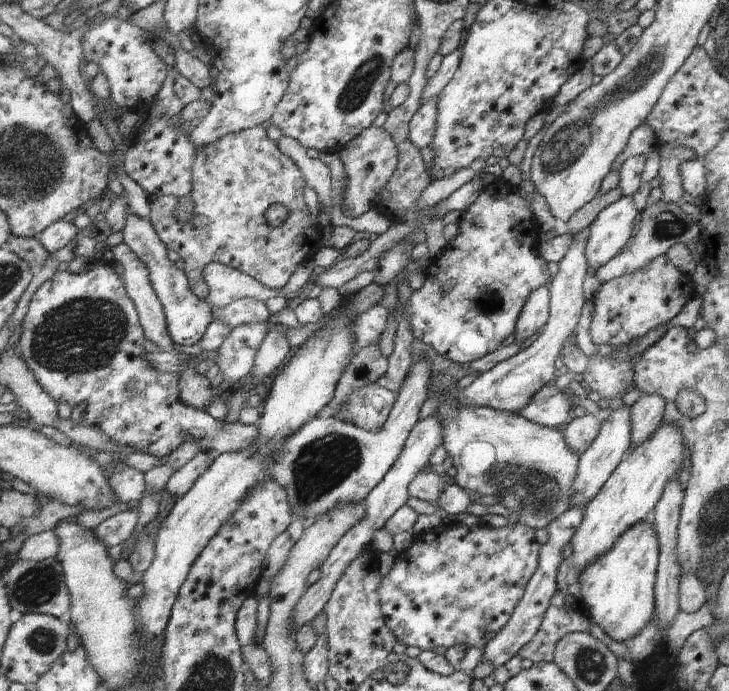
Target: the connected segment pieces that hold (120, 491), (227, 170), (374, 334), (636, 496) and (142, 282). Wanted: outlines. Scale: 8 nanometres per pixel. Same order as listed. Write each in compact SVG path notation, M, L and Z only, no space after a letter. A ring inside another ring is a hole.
M126 466L120 473L113 474L110 482L120 502L139 502L147 492L143 472L133 467Z
M263 126L253 127L235 134L228 134L213 144L200 146L192 172L193 215L186 223L179 222L172 212L179 204L179 197L165 195L152 199L150 221L161 237L163 244L175 251L184 260L184 271L189 277L193 292L207 300L210 286L204 277L204 270L211 263L221 263L241 270L272 289L280 289L289 284L289 278L299 263L313 259L325 246L322 223L313 224L311 214L303 196L308 180L300 165L296 163L278 144L267 136ZM272 204L284 204L286 221L279 226L270 225L266 212Z
M381 305L371 307L365 313L353 318L354 331L356 332L356 347L352 352L353 357L356 352L368 344L376 343L381 338L381 334L387 328L389 318L391 318L391 312Z
M671 424L658 427L641 446L629 450L623 462L619 464L601 492L584 508L585 514L581 526L574 534L573 547L574 571L569 580L579 580L579 576L600 556L607 554L614 544L630 529L645 521L671 476L679 472L683 460L683 438L676 426Z
M121 242L116 247L111 248L114 259L124 267L125 286L129 296L135 302L137 310L140 312L140 321L144 328L146 338L151 340L161 350L167 352L181 353L175 350L175 344L171 338L167 317L165 316L164 306L157 296L153 285L151 284L150 272L148 266L128 247L124 242Z

